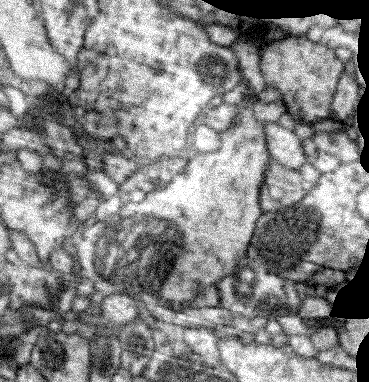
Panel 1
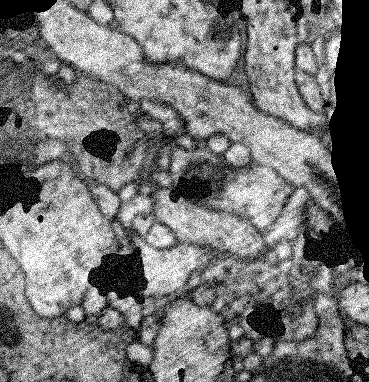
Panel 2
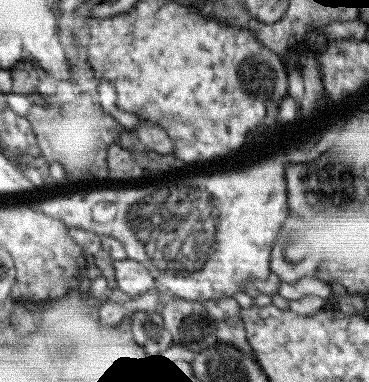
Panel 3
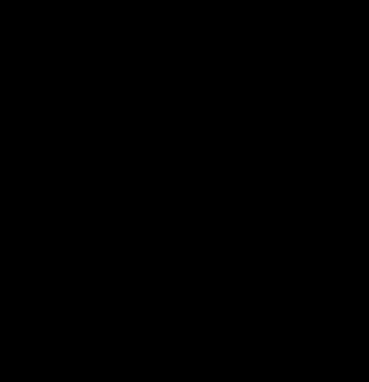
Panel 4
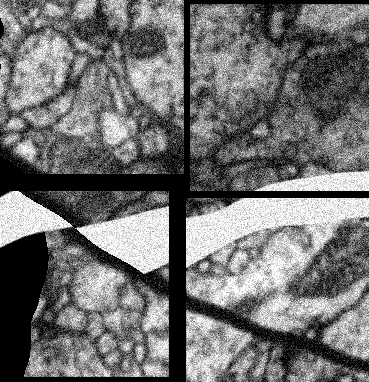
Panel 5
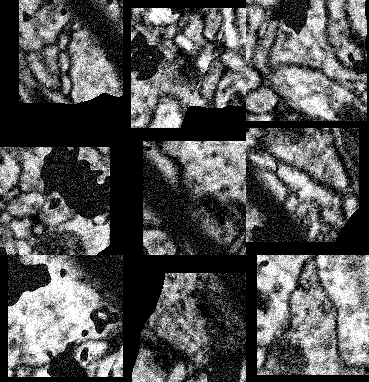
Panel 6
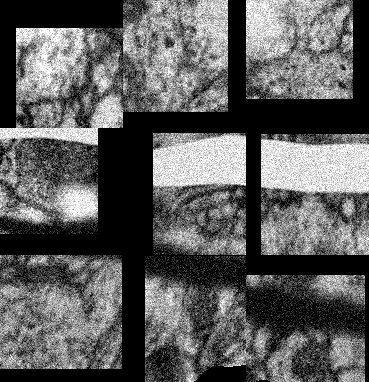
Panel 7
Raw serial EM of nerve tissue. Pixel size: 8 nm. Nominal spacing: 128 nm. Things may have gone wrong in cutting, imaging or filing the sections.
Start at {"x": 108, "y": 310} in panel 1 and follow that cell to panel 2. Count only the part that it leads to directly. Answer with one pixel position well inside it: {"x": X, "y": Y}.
{"x": 154, "y": 273}

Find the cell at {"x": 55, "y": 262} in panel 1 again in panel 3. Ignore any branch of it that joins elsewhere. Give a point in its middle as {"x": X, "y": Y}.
{"x": 113, "y": 246}

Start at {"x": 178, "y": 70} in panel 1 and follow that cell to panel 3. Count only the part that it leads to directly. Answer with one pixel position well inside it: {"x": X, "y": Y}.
{"x": 197, "y": 80}

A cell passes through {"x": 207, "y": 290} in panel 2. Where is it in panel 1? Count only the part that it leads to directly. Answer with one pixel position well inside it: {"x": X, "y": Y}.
{"x": 255, "y": 296}

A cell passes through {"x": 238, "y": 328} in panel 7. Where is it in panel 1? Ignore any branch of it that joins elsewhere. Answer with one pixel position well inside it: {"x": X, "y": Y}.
{"x": 135, "y": 339}

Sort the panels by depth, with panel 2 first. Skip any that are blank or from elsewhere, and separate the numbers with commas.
2, 6, 5, 7, 3, 1

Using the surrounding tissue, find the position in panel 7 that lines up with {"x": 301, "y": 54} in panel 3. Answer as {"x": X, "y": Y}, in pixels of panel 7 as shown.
{"x": 120, "y": 32}

